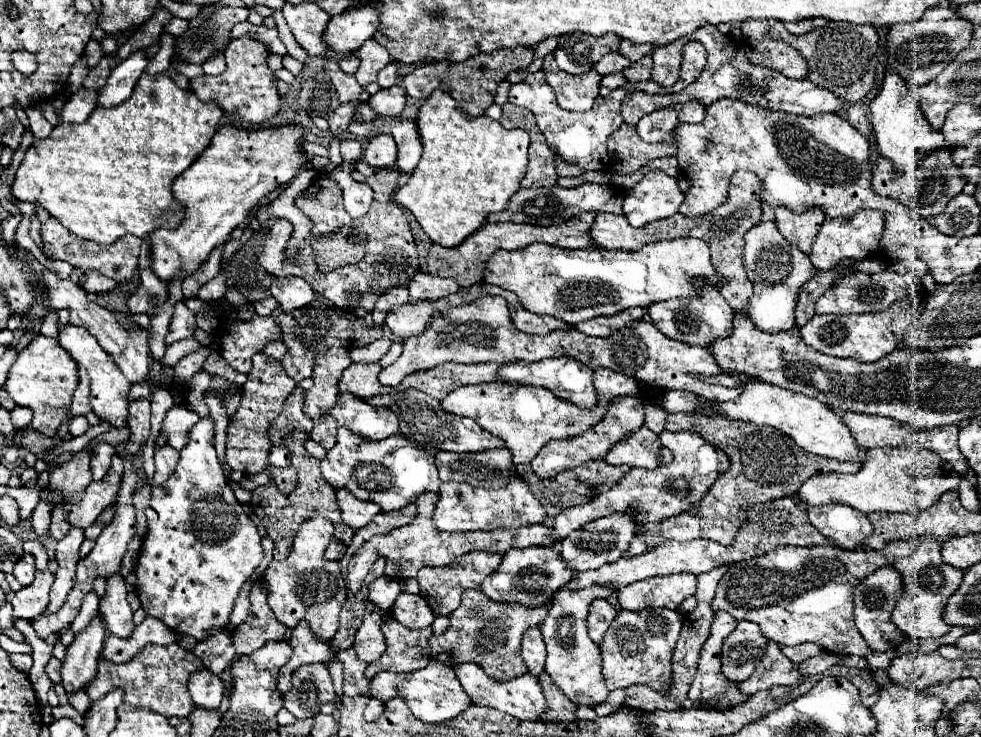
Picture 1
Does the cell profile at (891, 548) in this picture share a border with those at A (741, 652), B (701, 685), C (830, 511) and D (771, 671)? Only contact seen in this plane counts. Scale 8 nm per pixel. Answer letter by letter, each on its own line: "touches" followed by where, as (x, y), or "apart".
A: touches (758, 626)
B: touches (729, 613)
C: touches (845, 548)
D: touches (774, 642)

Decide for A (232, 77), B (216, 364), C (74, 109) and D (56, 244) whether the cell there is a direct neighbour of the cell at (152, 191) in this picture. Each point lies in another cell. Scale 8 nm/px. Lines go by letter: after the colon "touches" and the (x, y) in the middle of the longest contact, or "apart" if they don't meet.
A: touches (207, 101)
B: apart
C: touches (81, 122)
D: touches (90, 239)

